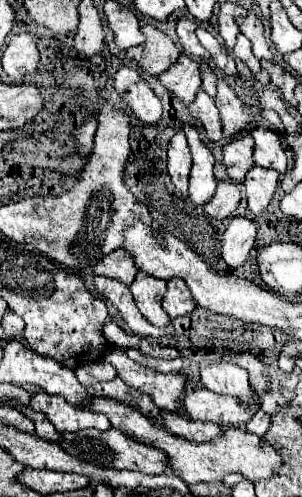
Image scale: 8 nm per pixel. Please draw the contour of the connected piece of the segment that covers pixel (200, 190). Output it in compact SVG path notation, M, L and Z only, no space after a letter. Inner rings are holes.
M182 122L182 130L188 136L188 144L192 150L192 160L194 160L188 196L198 208L202 208L208 202L208 198L214 196L214 190L218 186L218 180L214 176L214 162L216 160L214 160L210 148L206 146L206 142L202 140L200 128L196 128L190 122Z

